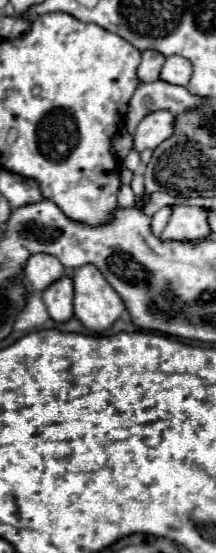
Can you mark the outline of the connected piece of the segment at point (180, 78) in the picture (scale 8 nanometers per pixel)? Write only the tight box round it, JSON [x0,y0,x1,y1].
[160,55,192,85]

